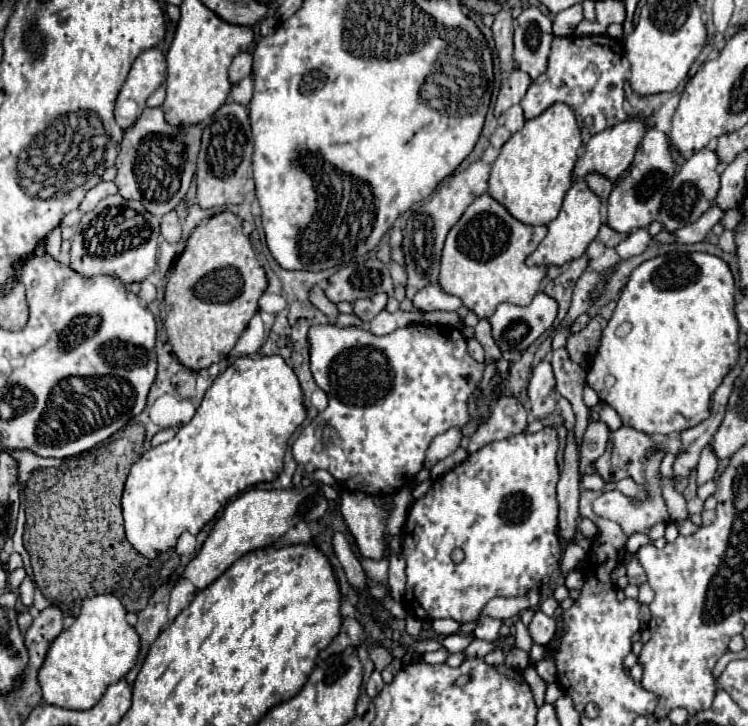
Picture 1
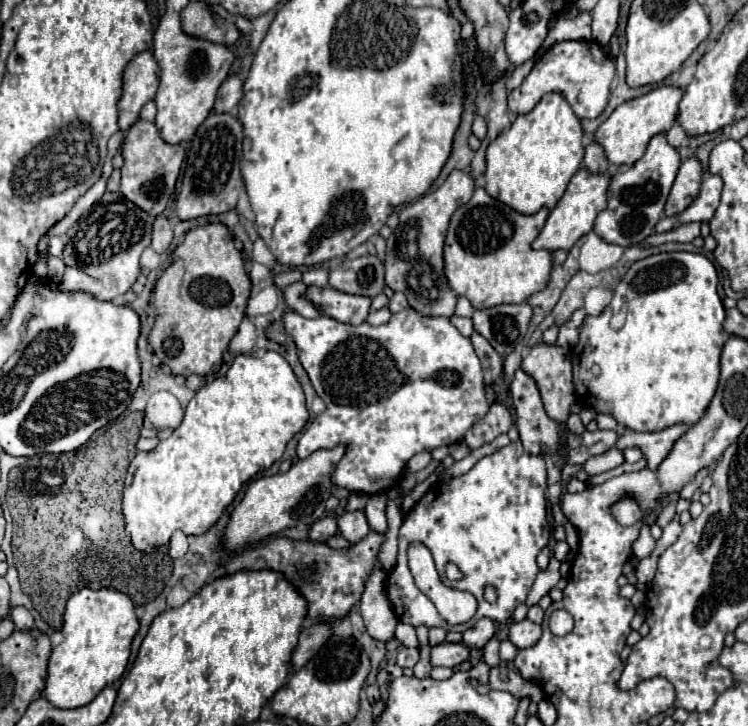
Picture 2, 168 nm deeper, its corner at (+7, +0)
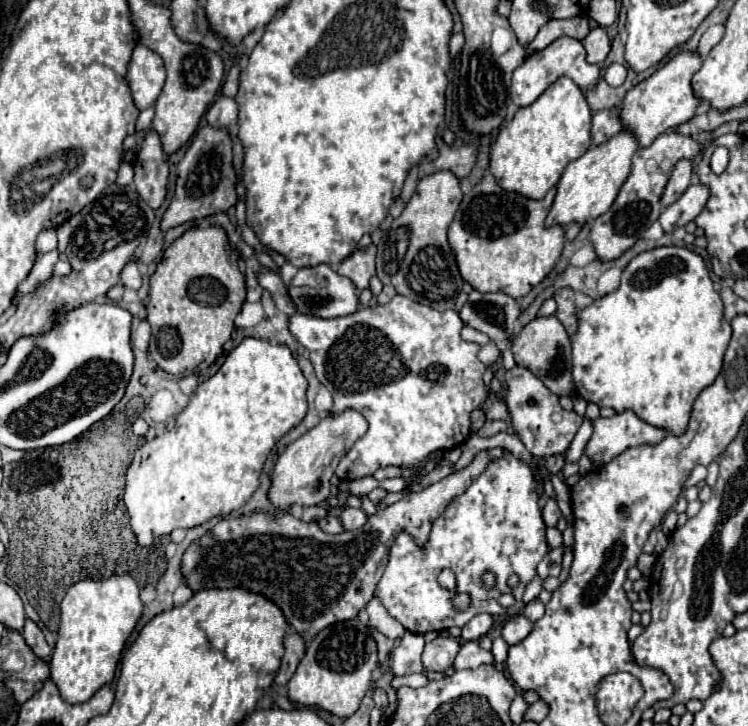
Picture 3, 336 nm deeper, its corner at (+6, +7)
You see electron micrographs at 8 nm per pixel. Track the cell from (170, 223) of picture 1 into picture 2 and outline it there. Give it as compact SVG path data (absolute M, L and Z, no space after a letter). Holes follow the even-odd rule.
M157 217L155 223L153 223L153 241L151 241L151 247L157 253L165 253L169 249L169 245L171 245L171 239L173 239L173 229L171 229L169 219Z

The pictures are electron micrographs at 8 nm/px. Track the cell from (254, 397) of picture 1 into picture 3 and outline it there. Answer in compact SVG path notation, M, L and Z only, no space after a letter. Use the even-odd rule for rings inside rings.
M244 338L228 354L222 368L196 388L174 428L162 436L162 442L154 438L136 450L126 472L124 504L138 544L150 546L158 536L176 528L196 528L214 516L238 510L258 488L258 476L272 446L306 416L306 388L308 382L284 344Z

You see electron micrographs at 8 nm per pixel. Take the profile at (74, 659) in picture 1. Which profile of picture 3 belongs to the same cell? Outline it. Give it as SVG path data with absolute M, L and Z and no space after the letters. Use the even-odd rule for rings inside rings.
M112 576L106 580L80 580L72 584L60 604L60 630L50 660L50 678L68 704L82 704L92 694L110 684L118 660L142 614L138 584L132 576Z

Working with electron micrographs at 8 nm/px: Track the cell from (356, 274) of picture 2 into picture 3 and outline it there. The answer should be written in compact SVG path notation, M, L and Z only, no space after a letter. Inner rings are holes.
M370 244L362 250L356 250L346 260L342 260L340 266L336 268L336 272L340 276L350 278L358 290L366 290L370 278L376 274L374 260L376 260L376 248Z

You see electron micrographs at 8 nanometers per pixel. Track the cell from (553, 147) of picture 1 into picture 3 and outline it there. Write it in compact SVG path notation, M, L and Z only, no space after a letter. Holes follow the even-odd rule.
M558 78L534 104L520 108L516 116L500 128L490 148L490 174L504 190L542 200L546 192L558 184L564 168L590 148L590 116L582 90L570 78Z

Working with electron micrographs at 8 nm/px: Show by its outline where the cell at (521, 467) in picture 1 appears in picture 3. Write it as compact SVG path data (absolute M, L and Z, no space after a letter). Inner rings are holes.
M504 450L502 458L492 460L486 470L472 480L472 484L454 500L448 502L444 512L434 520L432 538L424 550L412 546L410 536L398 536L388 566L376 586L374 596L382 600L386 610L410 632L424 634L430 630L448 630L452 626L464 626L476 614L516 616L520 612L522 594L530 580L536 576L538 562L548 554L546 526L538 506L538 482L534 478L532 464L522 462L512 452ZM450 568L456 574L456 592L468 592L472 604L464 612L456 612L450 604L450 594L438 584L438 574ZM492 570L498 576L496 588L488 590L480 582L480 574ZM516 574L520 584L510 588L508 578ZM510 592L516 604L502 608L498 604L500 594Z

